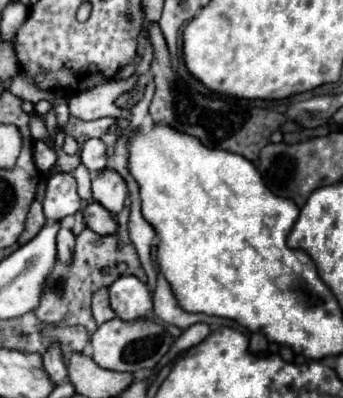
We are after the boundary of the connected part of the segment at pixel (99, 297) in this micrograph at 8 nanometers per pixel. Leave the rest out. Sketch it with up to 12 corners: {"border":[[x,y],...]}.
{"border":[[98,290],[92,298],[92,314],[98,324],[116,316],[108,304],[108,290]]}

